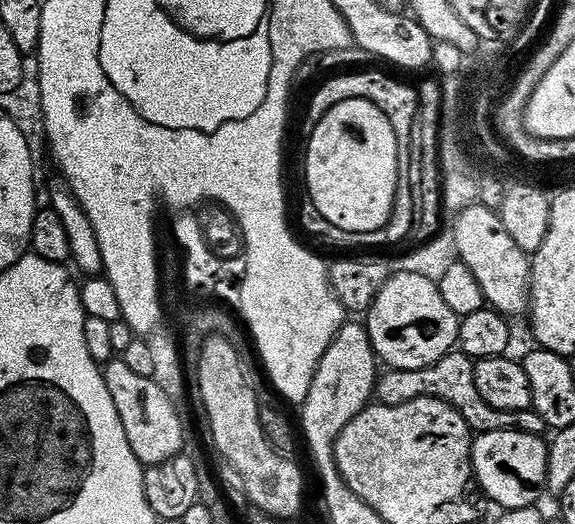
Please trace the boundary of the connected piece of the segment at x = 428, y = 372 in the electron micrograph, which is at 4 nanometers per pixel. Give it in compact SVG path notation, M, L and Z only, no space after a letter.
M453 350L447 352L442 358L438 358L438 362L434 362L430 366L422 366L414 370L393 368L391 370L381 371L375 382L375 399L382 404L398 406L398 402L410 402L410 398L429 396L430 398L438 398L442 402L454 406L454 410L458 410L458 414L462 414L462 418L467 422L473 433L479 434L481 432L489 432L490 430L518 430L519 432L529 432L535 436L541 435L545 431L544 423L542 422L542 418L538 418L538 414L533 412L531 408L527 408L526 410L494 410L494 406L490 406L487 402L482 402L482 394L478 394L478 389L474 387L473 363L472 357L465 354L465 352Z

